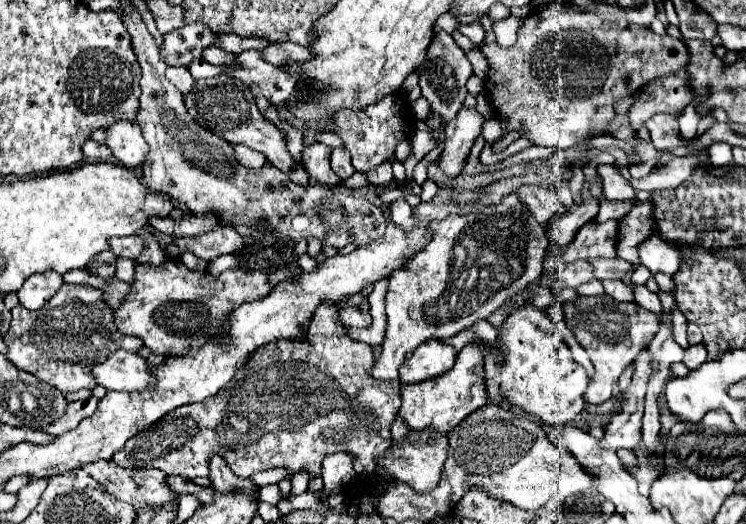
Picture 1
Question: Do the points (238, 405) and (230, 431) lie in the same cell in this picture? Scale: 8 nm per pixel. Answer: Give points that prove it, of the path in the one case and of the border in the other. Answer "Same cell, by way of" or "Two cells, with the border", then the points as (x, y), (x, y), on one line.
Same cell, by way of (225, 418), (229, 429)

